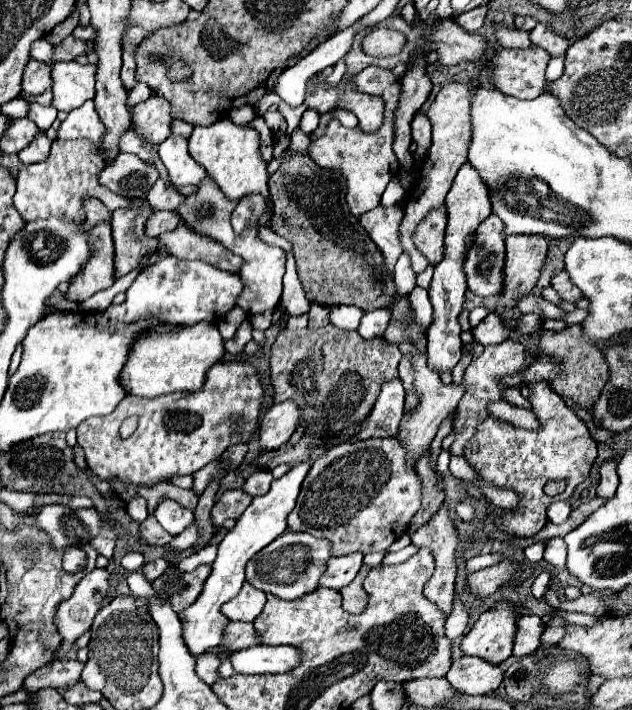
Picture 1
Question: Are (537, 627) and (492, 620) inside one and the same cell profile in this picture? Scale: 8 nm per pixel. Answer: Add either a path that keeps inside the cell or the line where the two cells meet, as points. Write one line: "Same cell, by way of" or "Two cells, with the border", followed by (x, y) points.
Two cells, with the border (512, 654), (513, 641), (515, 638), (515, 633), (517, 632), (516, 622), (517, 619), (520, 617), (520, 614), (523, 613)

